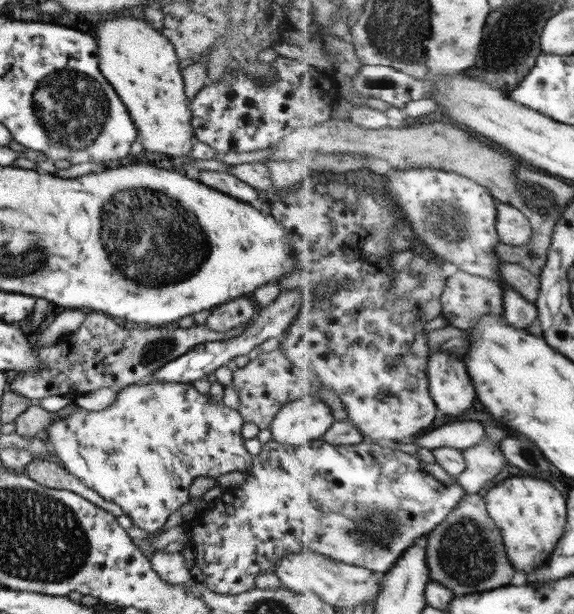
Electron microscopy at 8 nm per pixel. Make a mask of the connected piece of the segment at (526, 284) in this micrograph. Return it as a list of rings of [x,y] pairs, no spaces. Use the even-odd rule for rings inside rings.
[[[506,263],[500,267],[501,277],[509,283],[513,289],[526,296],[532,303],[536,304],[541,296],[542,276],[536,276],[528,271],[524,265]]]

